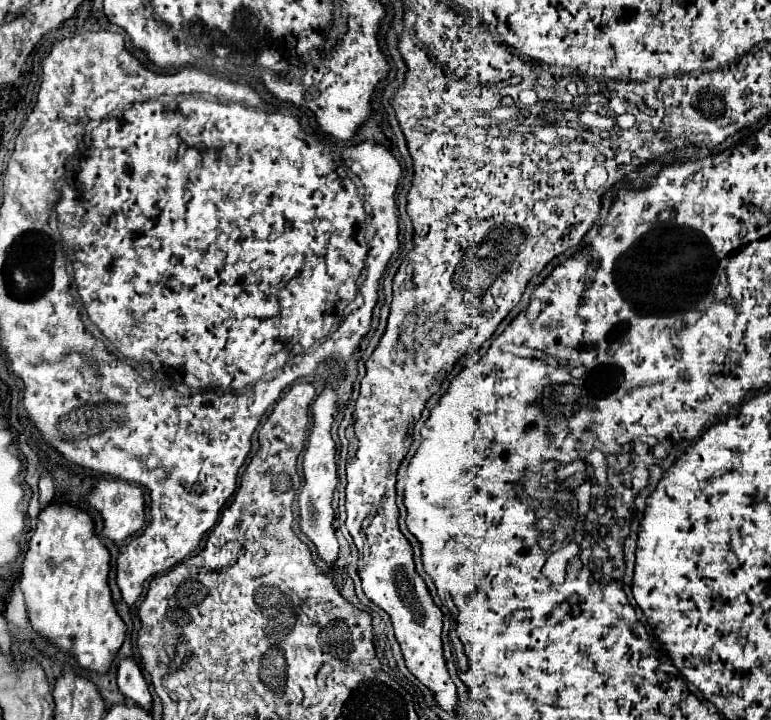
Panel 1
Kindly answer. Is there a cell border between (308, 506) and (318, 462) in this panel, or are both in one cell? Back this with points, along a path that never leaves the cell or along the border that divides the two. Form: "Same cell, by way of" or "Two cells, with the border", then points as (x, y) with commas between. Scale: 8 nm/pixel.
Same cell, by way of (304, 500)

